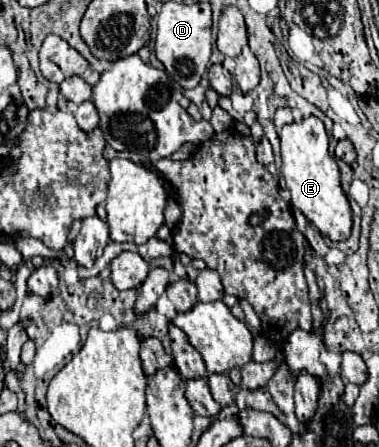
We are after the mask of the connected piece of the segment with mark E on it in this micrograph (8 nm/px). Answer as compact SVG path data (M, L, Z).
M308 116L302 122L286 124L280 130L282 142L282 174L290 192L290 202L332 242L350 238L352 212L346 194L340 188L340 172L328 152L328 136L322 120Z

